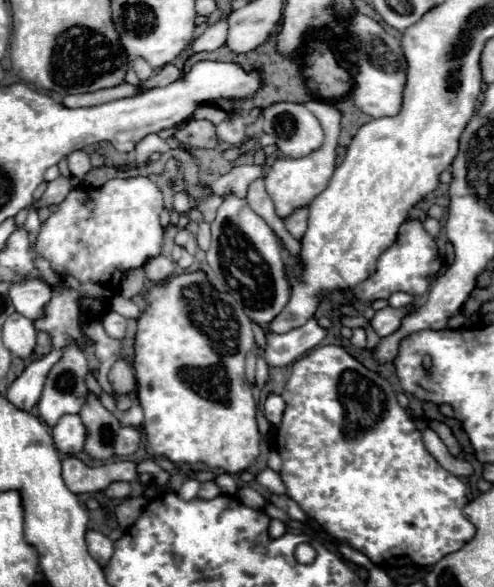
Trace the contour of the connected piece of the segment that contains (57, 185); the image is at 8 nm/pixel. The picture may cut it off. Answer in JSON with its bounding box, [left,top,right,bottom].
[31,177,71,209]

